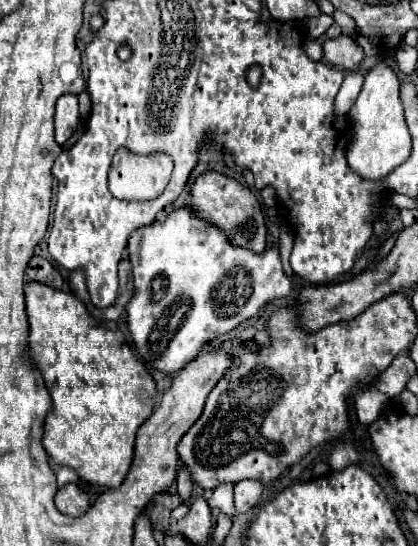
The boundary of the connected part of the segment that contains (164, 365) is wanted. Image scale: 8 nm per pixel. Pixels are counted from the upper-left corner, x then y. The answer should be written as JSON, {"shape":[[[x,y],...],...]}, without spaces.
{"shape":[[[176,209],[164,221],[136,229],[128,239],[128,257],[134,275],[134,295],[126,305],[128,331],[140,357],[166,375],[184,369],[204,343],[292,291],[292,279],[282,271],[276,247],[262,255],[234,249],[224,231],[200,221],[190,209]]]}

